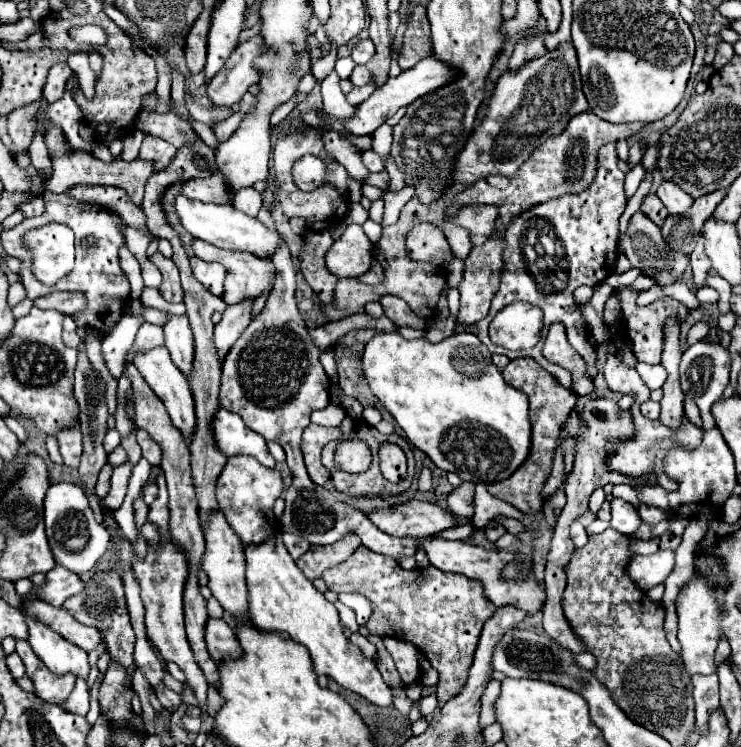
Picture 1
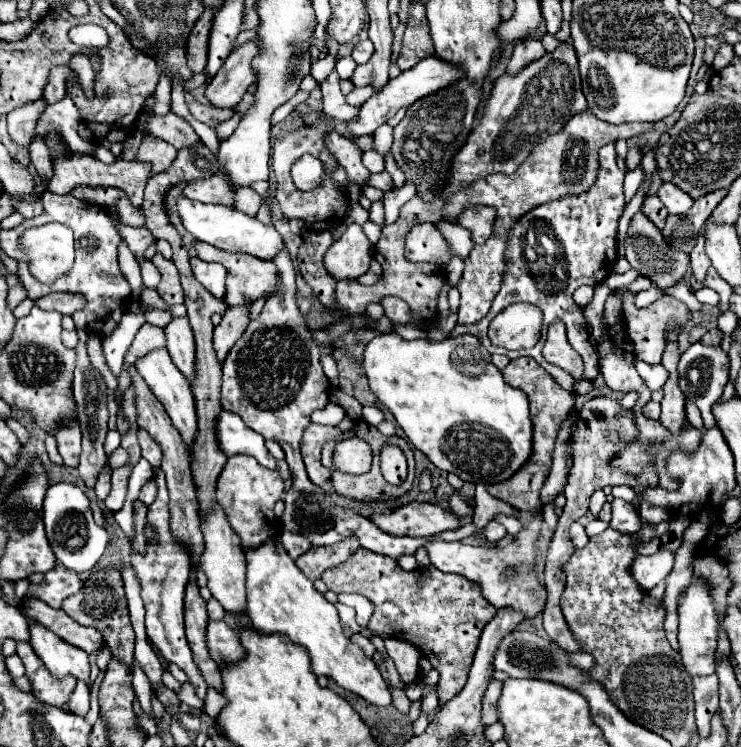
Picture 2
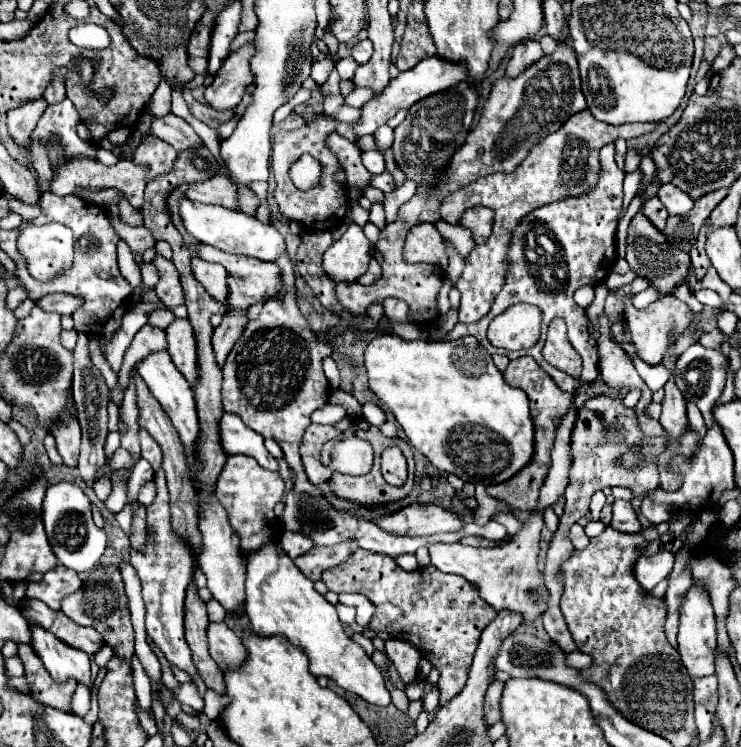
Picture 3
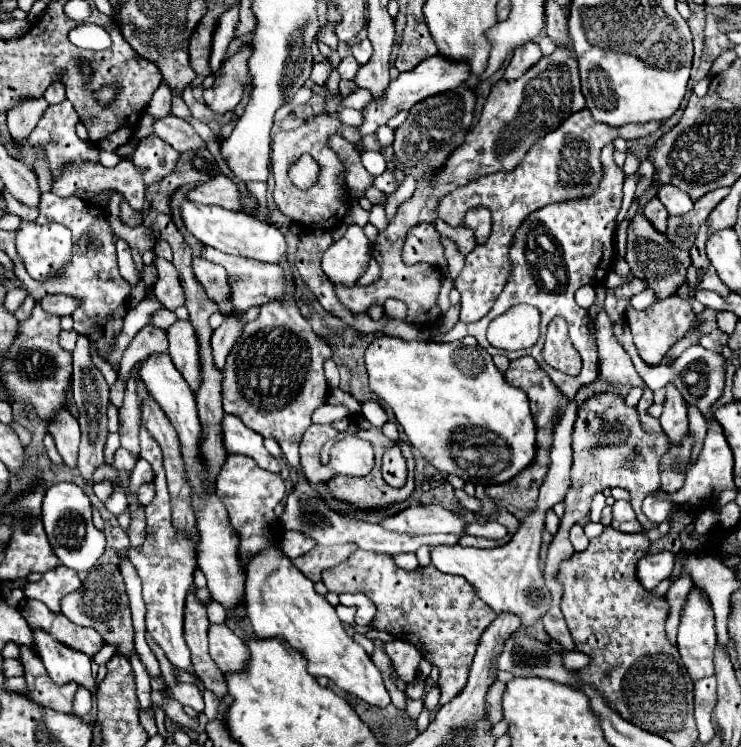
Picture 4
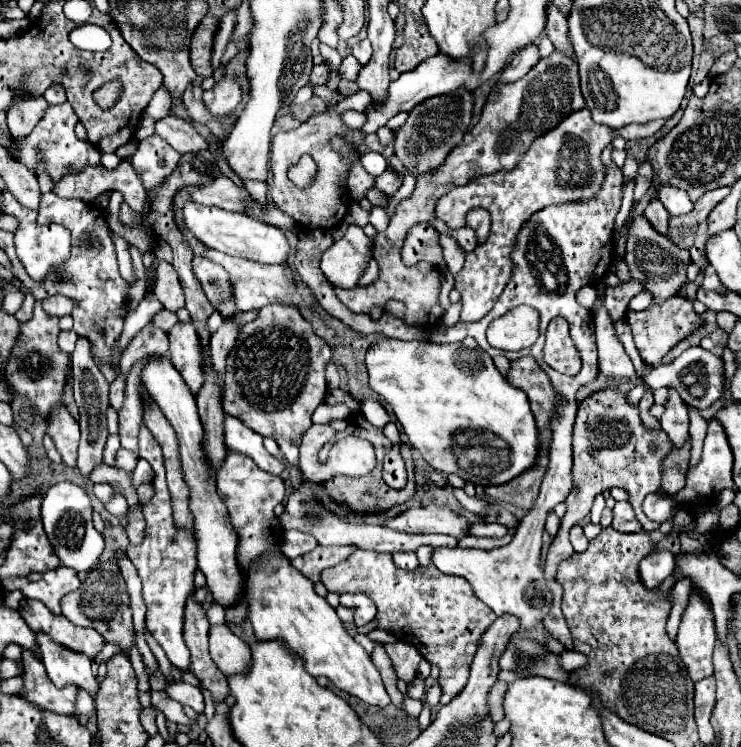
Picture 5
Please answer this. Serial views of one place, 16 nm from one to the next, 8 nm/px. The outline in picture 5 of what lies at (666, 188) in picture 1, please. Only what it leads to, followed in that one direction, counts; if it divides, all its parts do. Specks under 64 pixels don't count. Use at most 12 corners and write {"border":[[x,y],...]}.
{"border":[[662,188],[658,200],[670,216],[692,210],[688,194],[678,188]]}

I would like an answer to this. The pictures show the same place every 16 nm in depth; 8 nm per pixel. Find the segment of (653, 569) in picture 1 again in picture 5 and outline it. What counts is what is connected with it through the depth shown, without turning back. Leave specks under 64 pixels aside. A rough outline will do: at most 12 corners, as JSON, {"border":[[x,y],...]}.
{"border":[[653,552],[640,562],[646,588],[673,573],[674,554]]}

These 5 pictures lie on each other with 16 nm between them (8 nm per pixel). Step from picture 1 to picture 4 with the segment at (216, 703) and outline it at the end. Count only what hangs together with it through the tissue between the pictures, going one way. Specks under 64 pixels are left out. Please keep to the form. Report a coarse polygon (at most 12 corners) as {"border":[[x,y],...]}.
{"border":[[209,690],[203,694],[203,713],[209,720],[215,718],[218,706],[229,706],[233,699],[229,695],[216,698]]}

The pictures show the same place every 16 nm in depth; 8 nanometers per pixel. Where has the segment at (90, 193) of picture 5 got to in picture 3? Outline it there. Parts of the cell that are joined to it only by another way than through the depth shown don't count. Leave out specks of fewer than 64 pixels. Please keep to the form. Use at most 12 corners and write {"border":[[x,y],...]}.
{"border":[[124,160],[60,164],[52,192],[114,188],[132,208],[144,204],[144,168]]}

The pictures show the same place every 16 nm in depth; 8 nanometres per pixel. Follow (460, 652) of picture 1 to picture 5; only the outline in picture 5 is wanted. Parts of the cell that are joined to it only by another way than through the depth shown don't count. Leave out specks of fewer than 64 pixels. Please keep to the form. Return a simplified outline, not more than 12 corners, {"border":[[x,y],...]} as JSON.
{"border":[[316,546],[292,560],[336,594],[364,592],[380,628],[466,686],[496,620],[466,580],[390,554]]}

